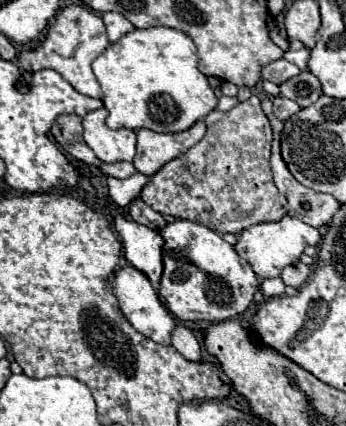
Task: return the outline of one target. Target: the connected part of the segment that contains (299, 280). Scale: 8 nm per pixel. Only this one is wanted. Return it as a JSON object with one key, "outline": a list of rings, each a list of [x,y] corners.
{"outline":[[[294,263],[294,265],[288,265],[284,271],[282,271],[282,281],[286,285],[292,285],[292,287],[300,287],[302,283],[306,283],[306,279],[310,277],[310,269],[304,265],[304,263]]]}

